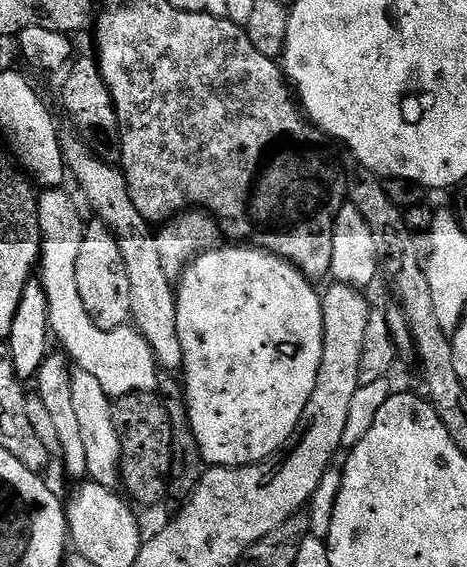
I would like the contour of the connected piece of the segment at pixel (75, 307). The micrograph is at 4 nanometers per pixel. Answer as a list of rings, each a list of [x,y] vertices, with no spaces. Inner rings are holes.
[[[49,188],[37,199],[41,229],[39,281],[47,296],[52,337],[61,341],[60,349],[72,359],[76,369],[99,380],[100,387],[110,399],[156,391],[159,386],[159,367],[144,336],[129,324],[117,330],[99,328],[95,320],[87,316],[87,308],[83,308],[79,284],[75,284],[75,260],[79,260],[79,244],[83,244],[86,223],[81,222],[81,214],[72,196],[65,192],[61,188]]]

